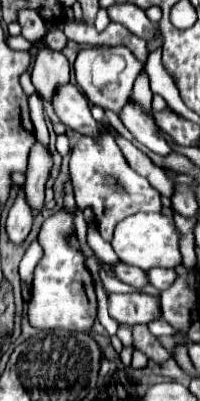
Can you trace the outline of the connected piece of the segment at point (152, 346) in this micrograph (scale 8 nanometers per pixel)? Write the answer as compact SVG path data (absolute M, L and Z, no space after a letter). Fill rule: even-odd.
M135 325L133 327L133 347L143 351L149 359L153 359L157 363L165 363L171 357L167 353L167 349L149 333L147 325Z

